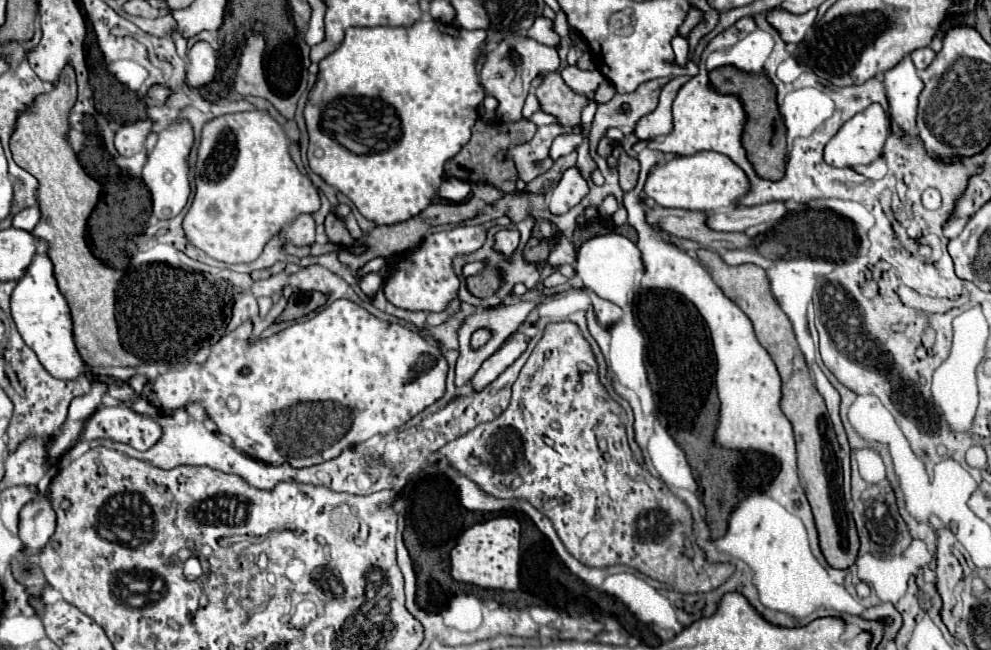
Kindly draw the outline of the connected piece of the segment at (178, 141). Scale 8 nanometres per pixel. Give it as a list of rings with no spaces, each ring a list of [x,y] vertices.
[[[175,121],[167,129],[159,131],[157,143],[147,155],[147,163],[143,167],[143,183],[147,185],[153,201],[153,215],[157,219],[175,217],[187,203],[191,187],[189,187],[189,163],[187,157],[193,147],[193,129],[189,121]]]

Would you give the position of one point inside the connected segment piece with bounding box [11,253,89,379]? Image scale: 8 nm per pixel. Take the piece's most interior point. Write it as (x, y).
(39, 311)

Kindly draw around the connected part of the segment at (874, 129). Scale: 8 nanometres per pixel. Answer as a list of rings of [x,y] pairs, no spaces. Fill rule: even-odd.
[[[869,105],[865,111],[857,113],[855,117],[851,117],[839,131],[837,135],[827,143],[825,147],[825,161],[829,165],[835,167],[859,167],[859,165],[867,165],[875,159],[881,157],[885,139],[889,135],[889,123],[885,117],[885,111],[881,105]]]

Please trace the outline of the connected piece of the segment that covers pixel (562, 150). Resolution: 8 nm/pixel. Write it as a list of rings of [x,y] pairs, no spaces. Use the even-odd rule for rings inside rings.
[[[571,133],[571,135],[561,135],[561,137],[557,137],[557,141],[553,143],[553,147],[551,147],[551,151],[549,151],[549,157],[551,157],[553,161],[557,161],[561,155],[573,151],[581,141],[583,141],[581,135],[573,135],[573,133]]]

